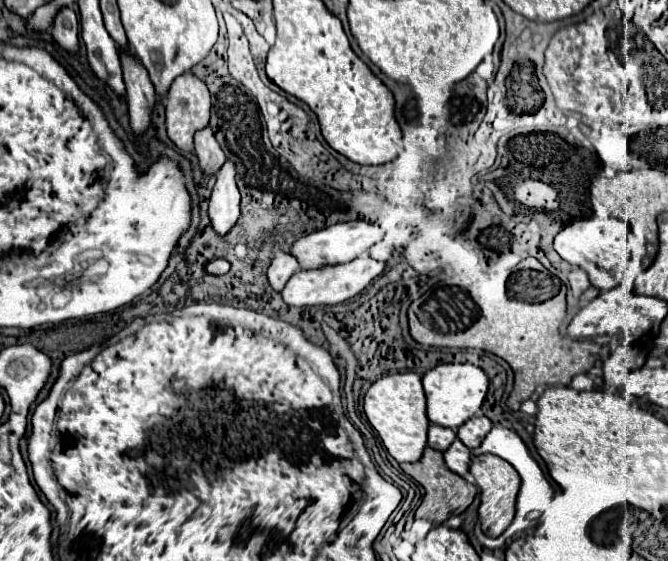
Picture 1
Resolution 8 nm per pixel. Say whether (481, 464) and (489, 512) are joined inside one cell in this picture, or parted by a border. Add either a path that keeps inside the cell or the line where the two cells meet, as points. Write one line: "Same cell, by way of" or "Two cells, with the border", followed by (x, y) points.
Same cell, by way of (492, 486)

